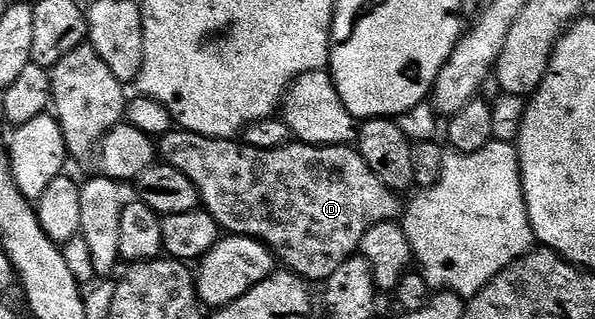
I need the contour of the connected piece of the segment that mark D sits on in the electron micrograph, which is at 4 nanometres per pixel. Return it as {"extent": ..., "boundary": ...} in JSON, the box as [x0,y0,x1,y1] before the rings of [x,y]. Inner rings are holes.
{"extent":[159,127,403,283],"boundary":[[[180,127],[159,137],[159,157],[195,183],[201,205],[212,215],[226,234],[254,237],[263,242],[286,270],[306,282],[323,283],[347,259],[360,250],[363,235],[373,225],[397,221],[403,213],[403,201],[367,167],[353,145],[303,145],[290,143],[281,149],[257,149],[241,139],[204,137]]]}

